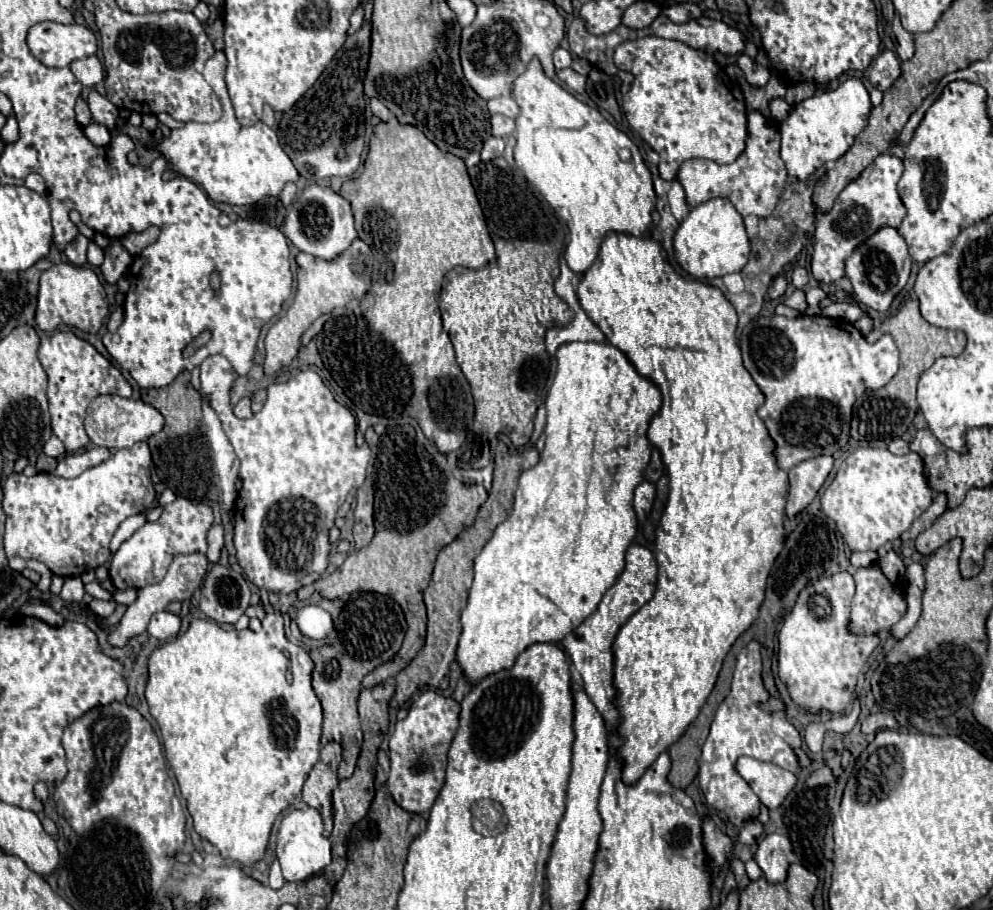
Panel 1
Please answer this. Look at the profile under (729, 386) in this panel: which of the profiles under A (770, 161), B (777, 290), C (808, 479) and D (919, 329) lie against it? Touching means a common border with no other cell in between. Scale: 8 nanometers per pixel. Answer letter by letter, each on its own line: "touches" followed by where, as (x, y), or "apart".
A: apart
B: apart
C: touches (788, 486)
D: apart

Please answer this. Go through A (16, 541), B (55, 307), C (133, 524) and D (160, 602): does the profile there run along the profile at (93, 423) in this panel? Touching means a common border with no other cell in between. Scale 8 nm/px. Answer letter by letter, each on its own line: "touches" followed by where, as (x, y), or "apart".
A: touches (129, 446)
B: apart
C: apart
D: apart

